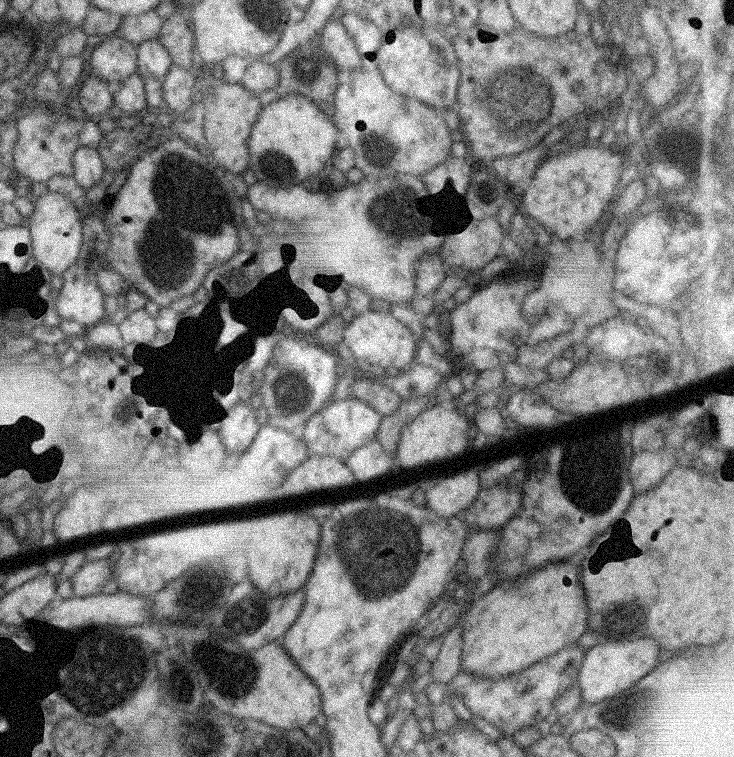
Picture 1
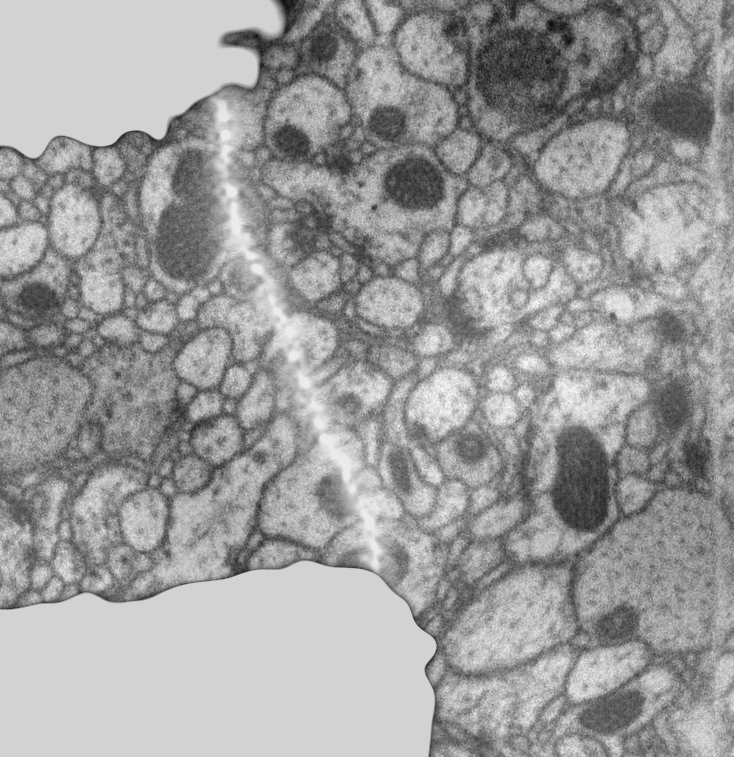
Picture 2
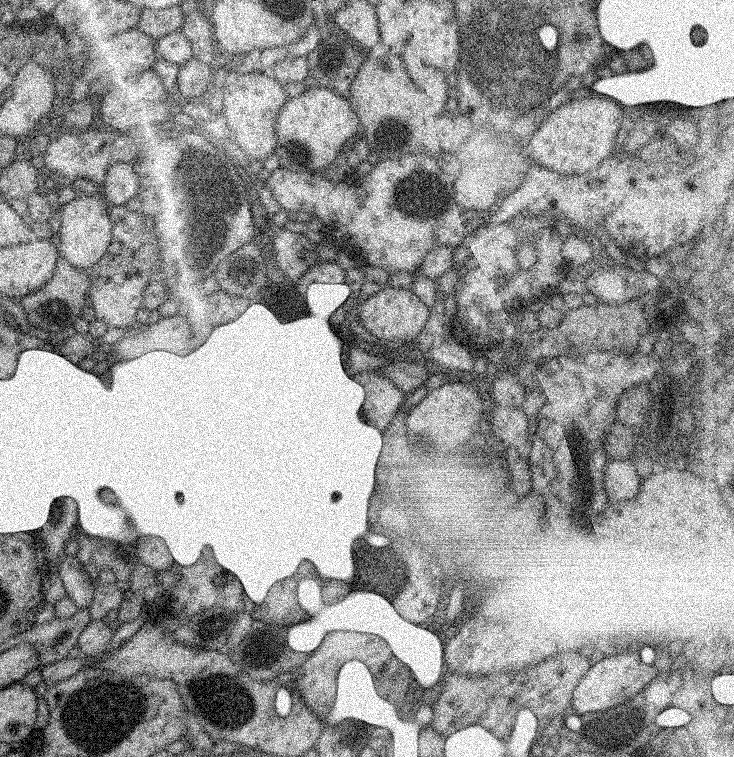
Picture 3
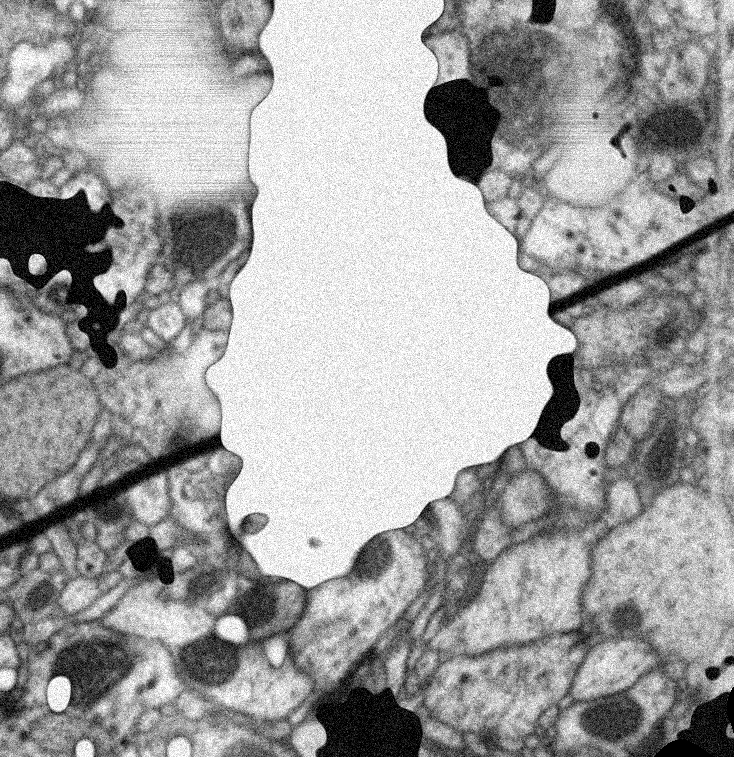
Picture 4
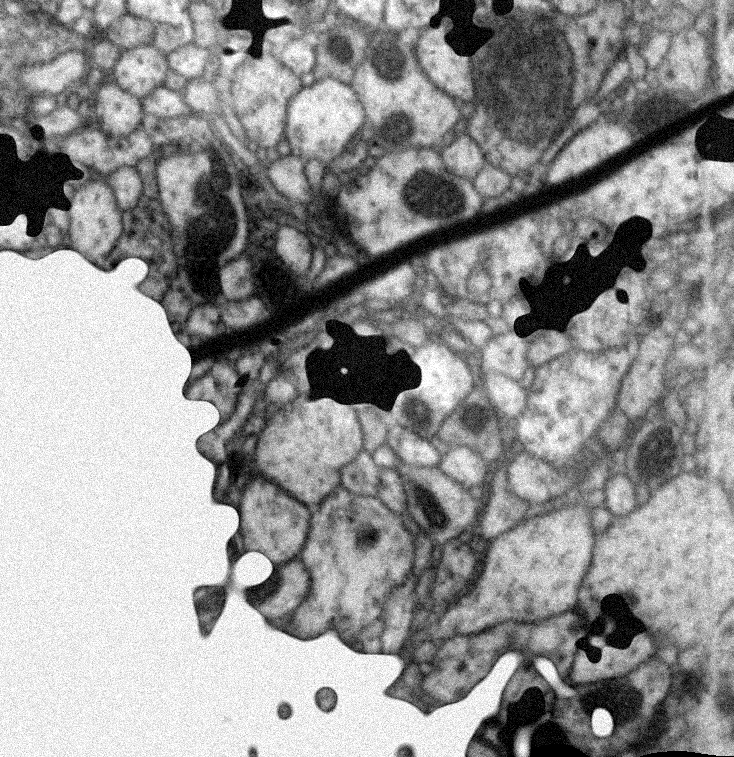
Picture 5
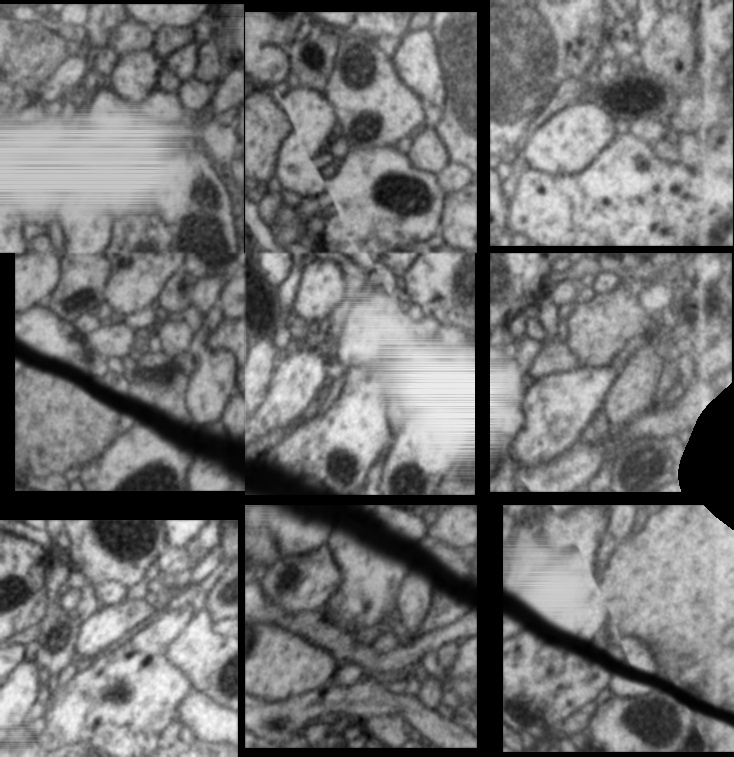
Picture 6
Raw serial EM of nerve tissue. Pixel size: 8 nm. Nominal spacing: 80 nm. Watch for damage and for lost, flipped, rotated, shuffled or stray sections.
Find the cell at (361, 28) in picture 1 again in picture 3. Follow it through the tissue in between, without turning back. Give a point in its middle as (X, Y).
(396, 21)

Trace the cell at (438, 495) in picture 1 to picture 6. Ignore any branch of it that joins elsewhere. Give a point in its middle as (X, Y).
(463, 527)

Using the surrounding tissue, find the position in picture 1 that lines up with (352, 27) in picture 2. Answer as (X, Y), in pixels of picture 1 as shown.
(340, 46)

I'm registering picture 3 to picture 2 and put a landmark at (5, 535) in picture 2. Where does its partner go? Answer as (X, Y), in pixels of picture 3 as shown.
(13, 553)

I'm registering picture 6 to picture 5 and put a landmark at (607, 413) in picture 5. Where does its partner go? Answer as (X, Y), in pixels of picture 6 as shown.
(597, 425)

